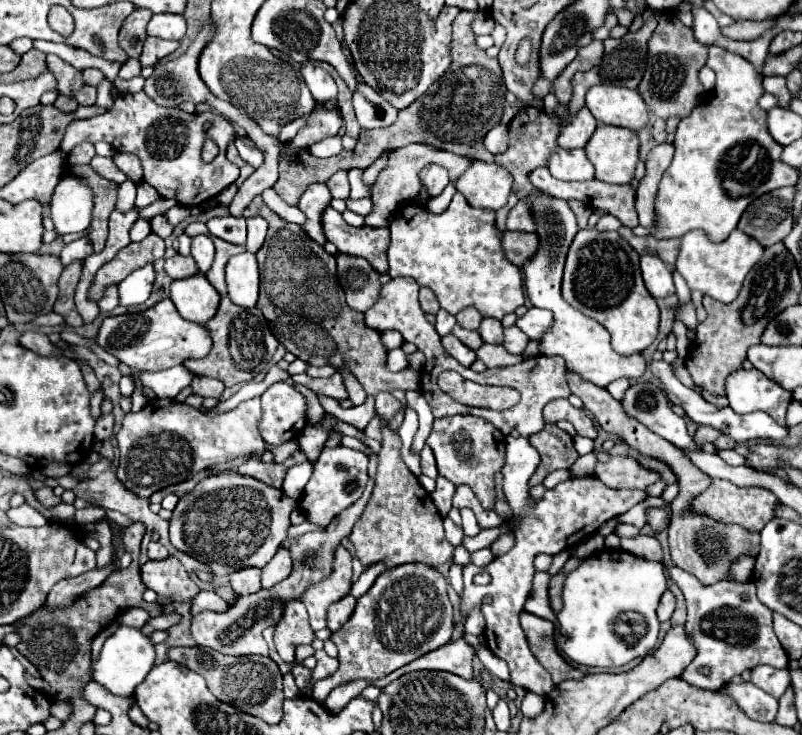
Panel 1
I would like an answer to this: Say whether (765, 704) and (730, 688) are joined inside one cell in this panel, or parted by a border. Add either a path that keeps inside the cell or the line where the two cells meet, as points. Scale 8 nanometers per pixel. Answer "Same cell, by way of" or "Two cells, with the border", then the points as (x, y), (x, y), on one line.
Same cell, by way of (763, 705)

